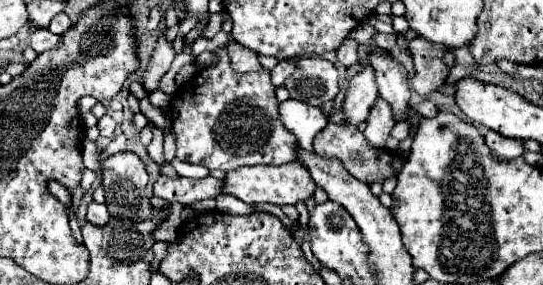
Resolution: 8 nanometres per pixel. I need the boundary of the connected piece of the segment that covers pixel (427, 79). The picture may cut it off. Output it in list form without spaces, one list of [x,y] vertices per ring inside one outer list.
[[[417,36],[409,44],[409,52],[415,64],[415,76],[413,76],[411,88],[421,96],[427,96],[439,90],[445,84],[445,78],[449,74],[449,68],[441,60],[443,52],[447,50],[439,48],[439,44],[427,44],[427,40],[419,40]]]

